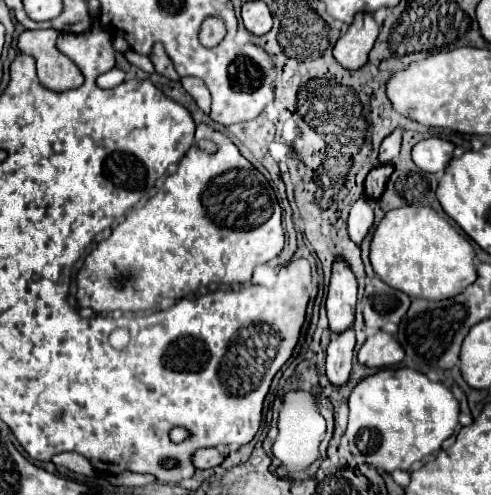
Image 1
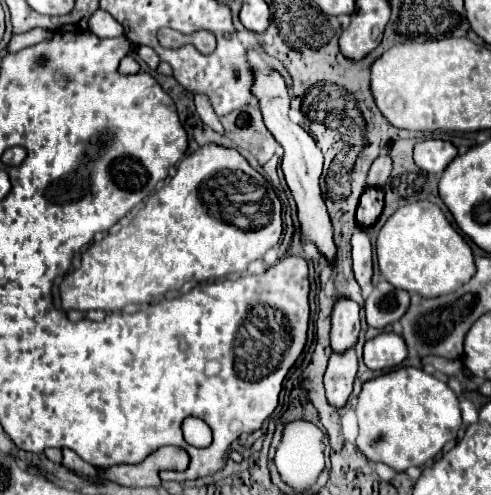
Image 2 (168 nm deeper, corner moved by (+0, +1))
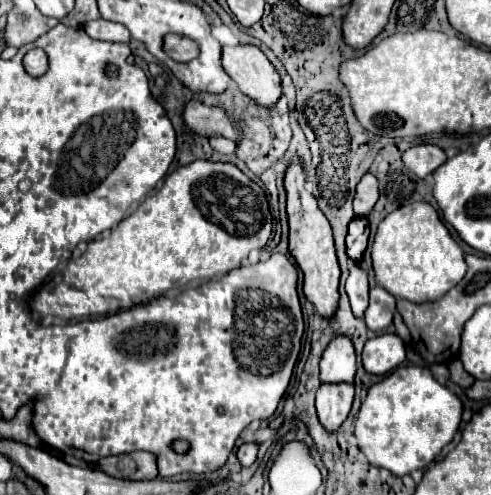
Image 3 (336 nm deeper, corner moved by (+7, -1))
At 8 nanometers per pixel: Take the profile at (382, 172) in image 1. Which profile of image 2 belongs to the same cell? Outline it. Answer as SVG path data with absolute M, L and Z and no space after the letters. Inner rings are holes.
M366 188L360 204L358 204L358 212L356 218L360 220L360 224L368 224L368 228L378 220L380 212L384 206L384 192L382 188Z

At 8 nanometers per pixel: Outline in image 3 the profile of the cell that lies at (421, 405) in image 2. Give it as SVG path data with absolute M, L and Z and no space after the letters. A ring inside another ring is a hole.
M399 366L387 378L369 388L367 398L355 420L355 436L359 440L359 448L365 452L367 460L373 466L387 468L395 476L405 476L413 470L423 470L425 466L429 466L435 456L453 440L461 424L461 412L463 404L457 394L453 394L447 386L439 384L427 366Z

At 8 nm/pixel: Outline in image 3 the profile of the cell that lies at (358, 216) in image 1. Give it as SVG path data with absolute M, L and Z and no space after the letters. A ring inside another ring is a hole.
M351 262L345 290L347 290L347 296L351 300L353 316L363 318L363 314L369 306L369 286L367 286L367 272L359 264Z

